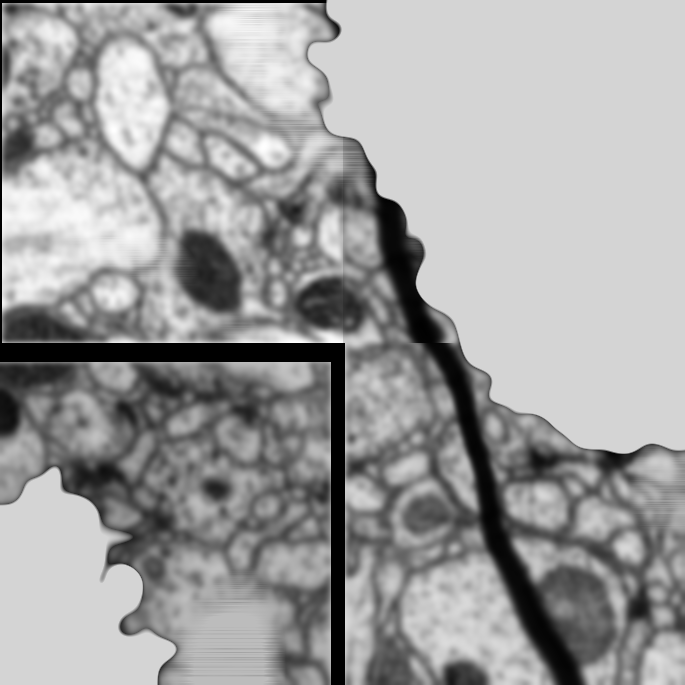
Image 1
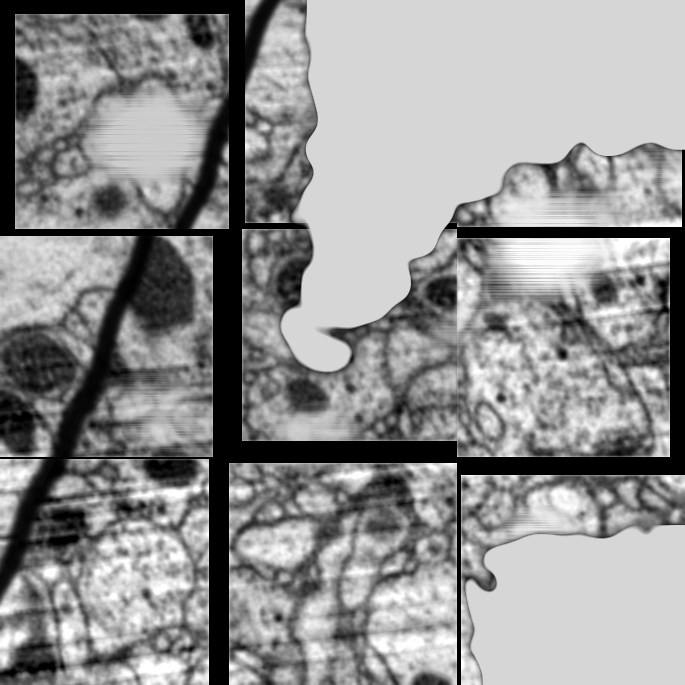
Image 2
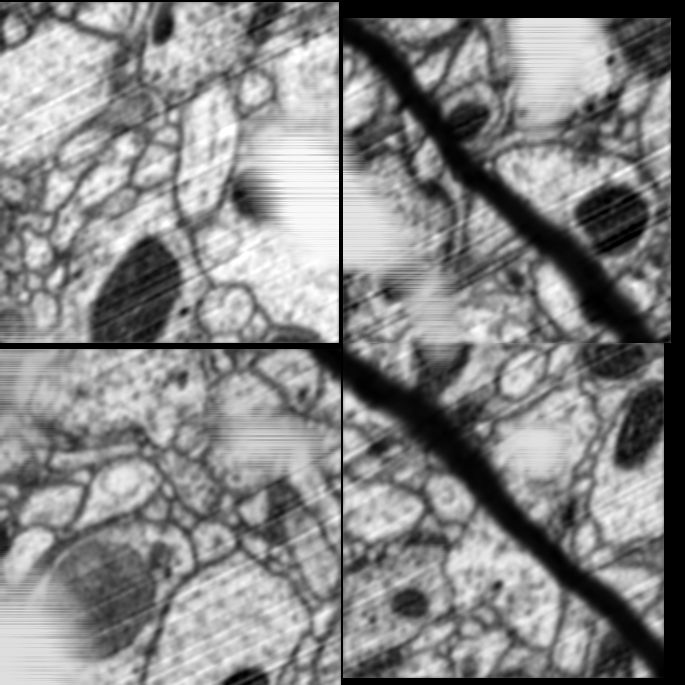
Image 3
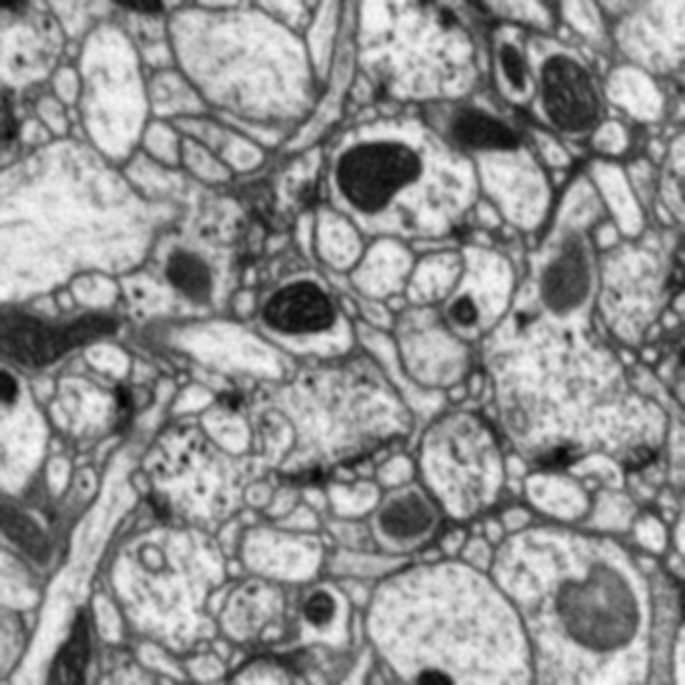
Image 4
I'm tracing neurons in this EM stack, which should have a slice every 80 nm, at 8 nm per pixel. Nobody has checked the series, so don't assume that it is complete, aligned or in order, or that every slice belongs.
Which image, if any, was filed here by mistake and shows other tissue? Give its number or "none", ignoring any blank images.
none

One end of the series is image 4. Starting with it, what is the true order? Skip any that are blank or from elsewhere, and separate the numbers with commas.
4, 1, 2, 3

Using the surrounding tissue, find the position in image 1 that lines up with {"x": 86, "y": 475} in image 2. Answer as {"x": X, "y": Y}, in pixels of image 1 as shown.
{"x": 133, "y": 500}

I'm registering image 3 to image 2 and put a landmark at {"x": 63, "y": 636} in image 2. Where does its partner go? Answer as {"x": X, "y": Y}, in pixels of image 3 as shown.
{"x": 586, "y": 611}

